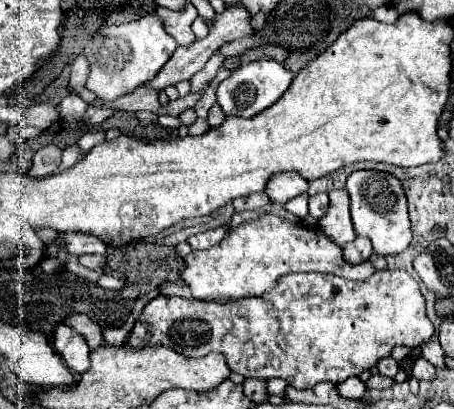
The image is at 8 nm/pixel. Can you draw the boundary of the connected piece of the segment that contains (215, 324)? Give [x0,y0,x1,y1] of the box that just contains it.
[128,271,434,389]

